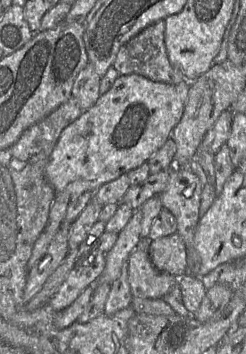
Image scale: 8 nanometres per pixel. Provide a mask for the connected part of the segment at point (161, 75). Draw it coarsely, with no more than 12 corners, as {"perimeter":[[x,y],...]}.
{"perimeter":[[165,20],[119,49],[112,67],[168,84],[184,82],[169,60]]}

